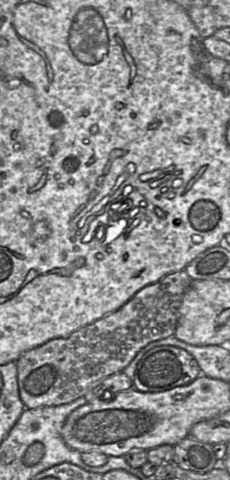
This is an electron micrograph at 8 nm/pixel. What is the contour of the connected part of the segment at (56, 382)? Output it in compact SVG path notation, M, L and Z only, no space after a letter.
M183 269L167 274L159 281L139 290L121 309L92 324L84 326L68 337L55 338L26 351L16 361L19 395L28 409L68 404L84 397L88 389L103 378L122 372L136 354L150 342L174 336L179 308L192 279Z

